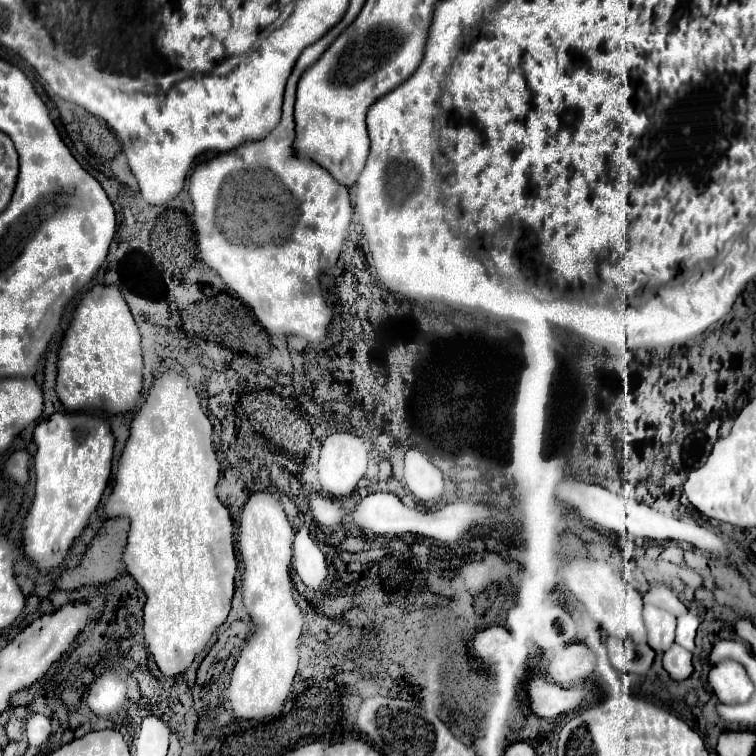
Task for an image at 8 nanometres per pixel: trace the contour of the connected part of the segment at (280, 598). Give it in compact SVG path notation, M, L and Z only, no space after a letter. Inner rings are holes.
M267 491L249 493L239 517L237 551L245 567L241 579L243 603L255 623L255 631L235 663L227 689L227 699L237 719L249 721L277 715L297 673L299 647L305 637L301 635L303 613L299 611L291 589L291 543L293 527L289 525L279 495Z

